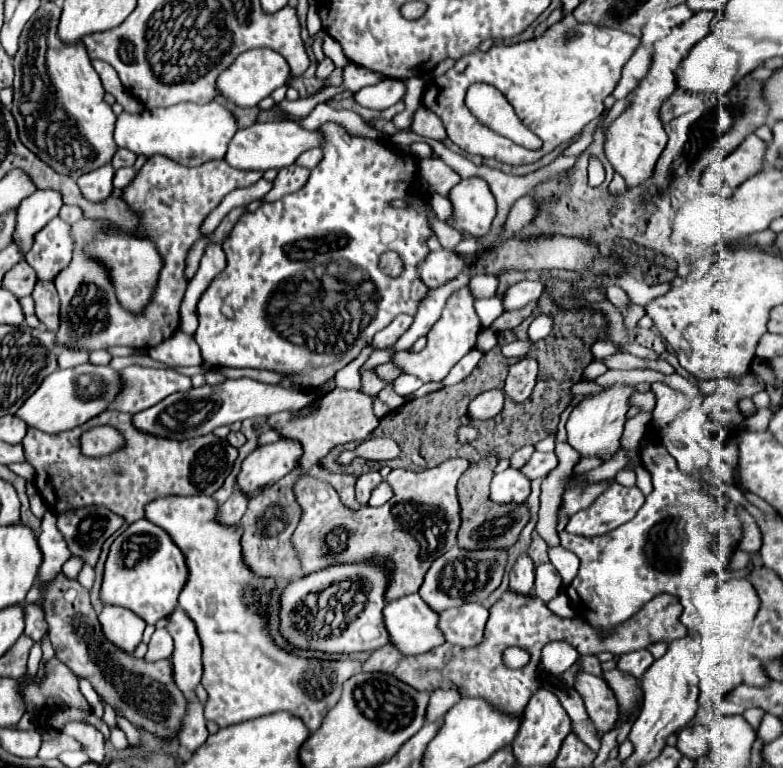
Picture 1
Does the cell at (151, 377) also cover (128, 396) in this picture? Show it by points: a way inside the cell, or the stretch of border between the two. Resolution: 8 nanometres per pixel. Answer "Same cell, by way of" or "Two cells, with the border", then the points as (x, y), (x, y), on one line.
Same cell, by way of (137, 382)

